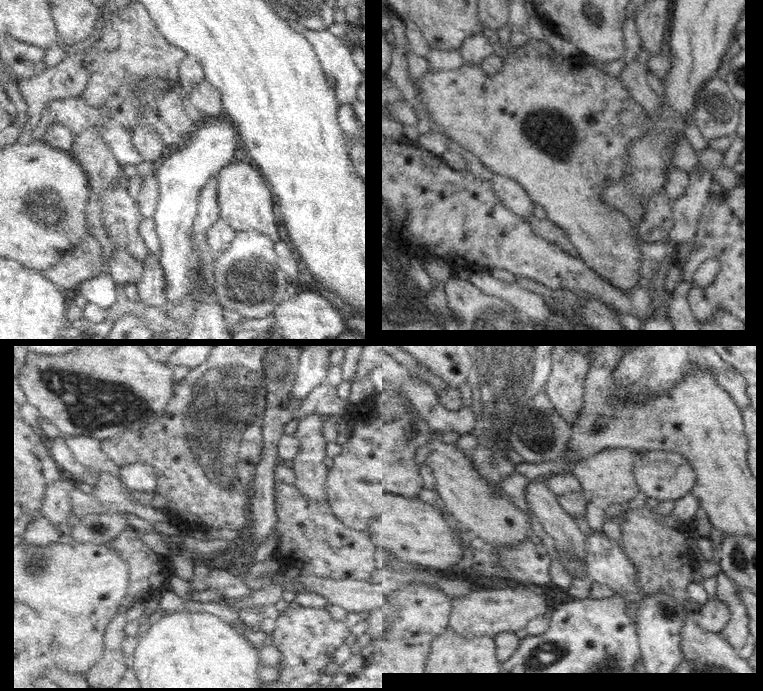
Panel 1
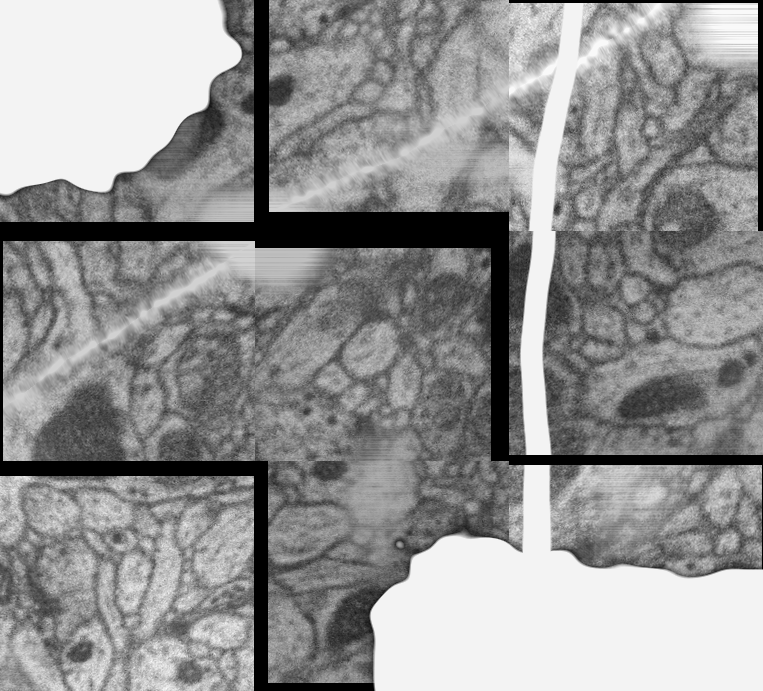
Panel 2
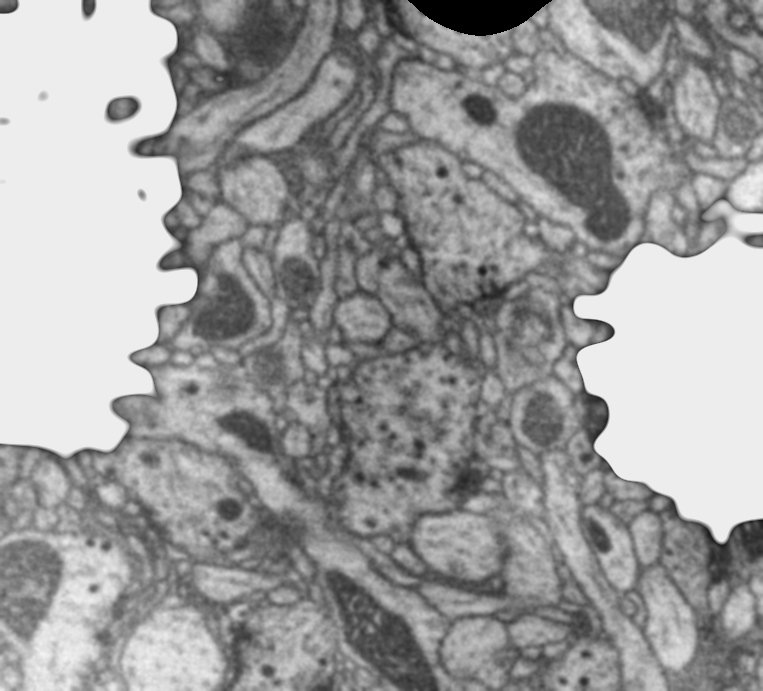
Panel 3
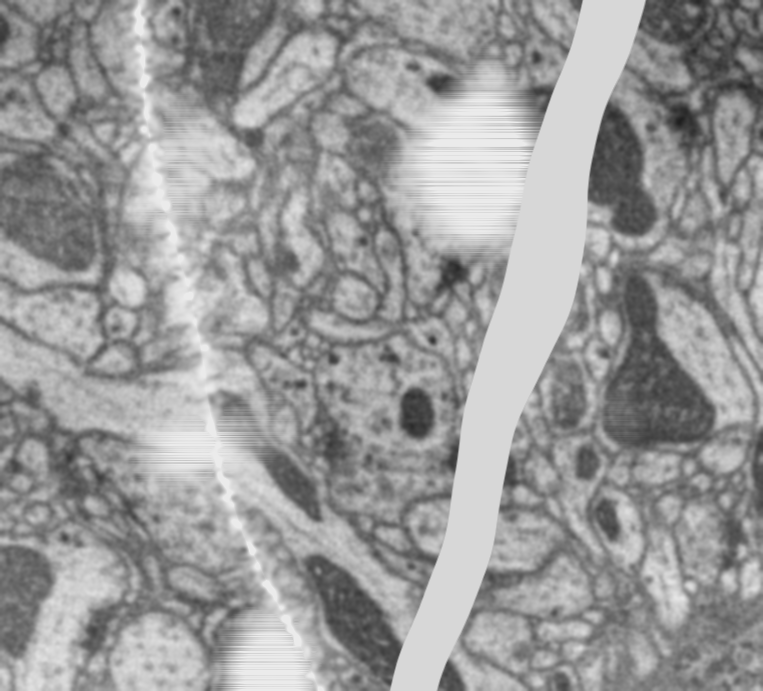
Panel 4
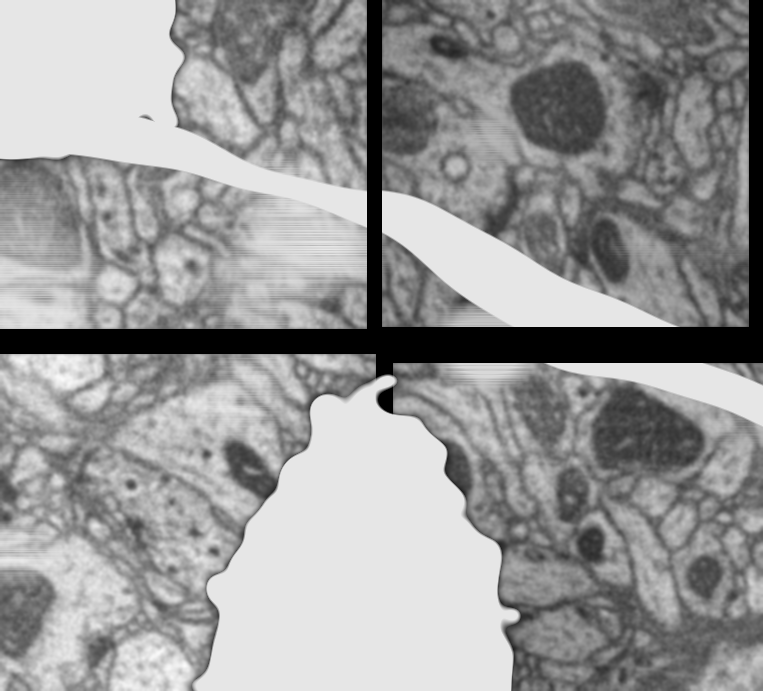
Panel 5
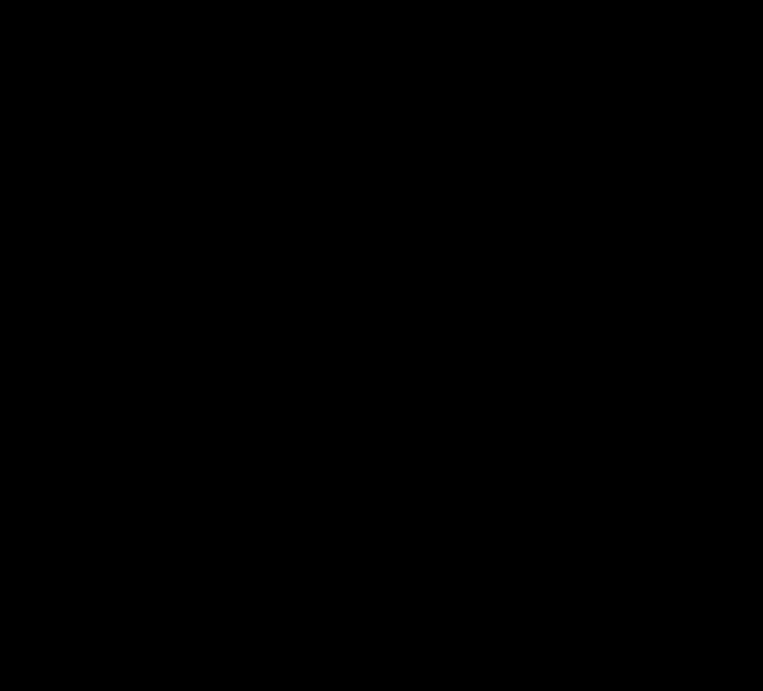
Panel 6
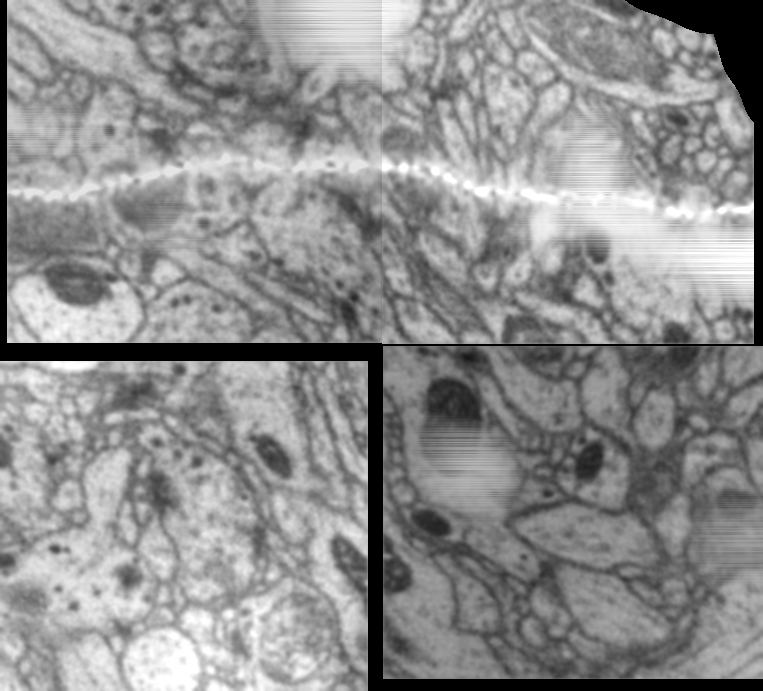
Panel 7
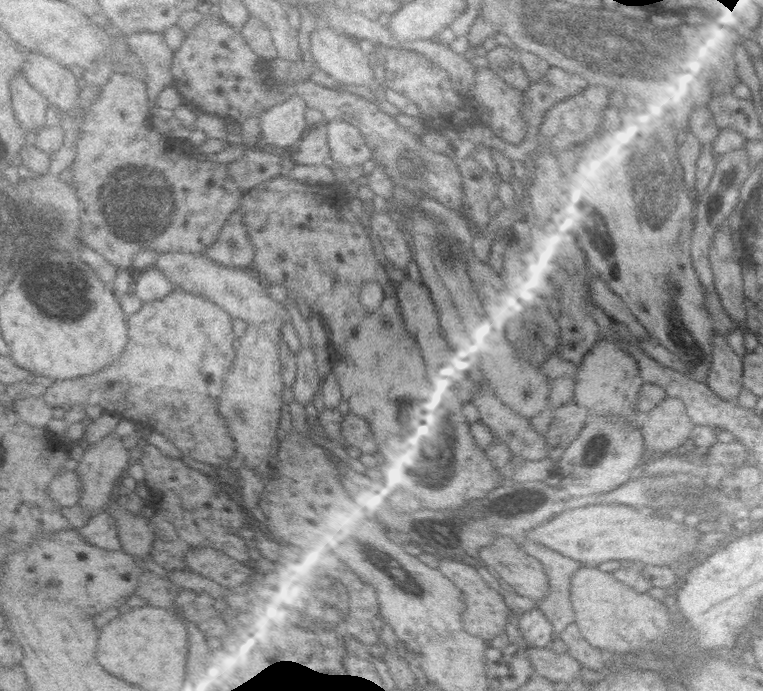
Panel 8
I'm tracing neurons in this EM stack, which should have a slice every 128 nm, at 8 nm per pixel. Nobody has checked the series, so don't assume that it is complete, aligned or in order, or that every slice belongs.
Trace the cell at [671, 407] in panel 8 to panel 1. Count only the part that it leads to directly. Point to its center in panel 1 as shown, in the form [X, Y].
[610, 475]

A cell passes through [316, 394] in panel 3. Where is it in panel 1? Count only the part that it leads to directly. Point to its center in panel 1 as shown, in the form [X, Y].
[310, 468]

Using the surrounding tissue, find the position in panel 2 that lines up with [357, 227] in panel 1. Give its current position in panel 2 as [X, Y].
[357, 255]

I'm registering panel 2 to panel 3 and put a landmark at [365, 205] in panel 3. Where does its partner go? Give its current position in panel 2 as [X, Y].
[398, 184]

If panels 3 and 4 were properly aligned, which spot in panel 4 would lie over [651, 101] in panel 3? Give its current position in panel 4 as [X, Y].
[682, 101]

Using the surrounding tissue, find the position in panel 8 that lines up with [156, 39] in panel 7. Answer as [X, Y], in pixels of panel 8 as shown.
[160, 49]

